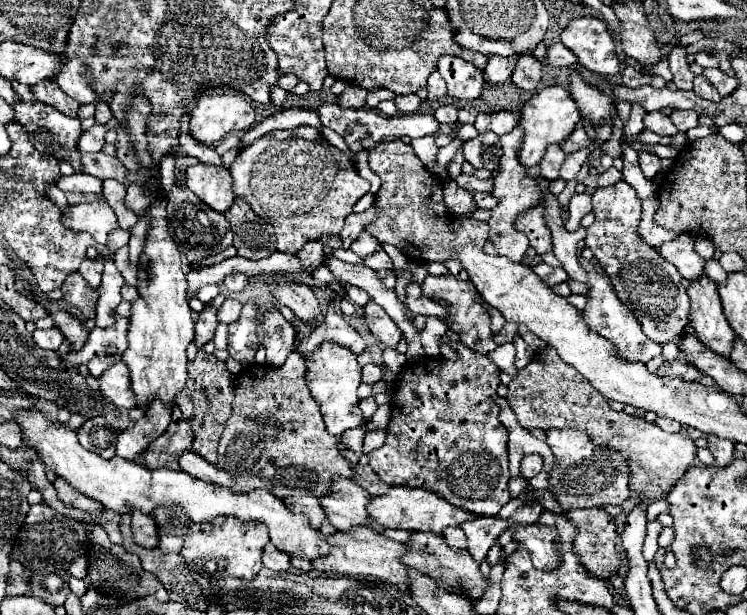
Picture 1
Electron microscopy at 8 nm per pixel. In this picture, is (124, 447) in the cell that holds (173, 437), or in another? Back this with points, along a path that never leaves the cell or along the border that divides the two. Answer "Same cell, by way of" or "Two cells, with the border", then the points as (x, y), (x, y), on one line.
Two cells, with the border (142, 456), (148, 450), (149, 445), (157, 437), (163, 435), (171, 424), (175, 405)

